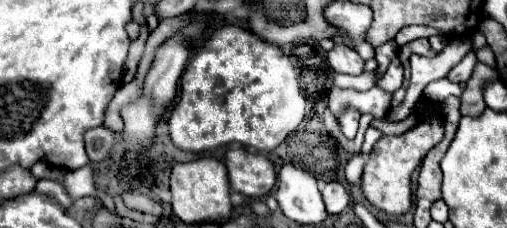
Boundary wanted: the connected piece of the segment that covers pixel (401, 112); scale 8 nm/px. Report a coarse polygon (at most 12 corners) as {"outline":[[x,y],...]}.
{"outline":[[471,38],[449,40],[433,58],[411,58],[407,96],[385,120],[405,120],[425,84],[445,78],[471,50]]}

